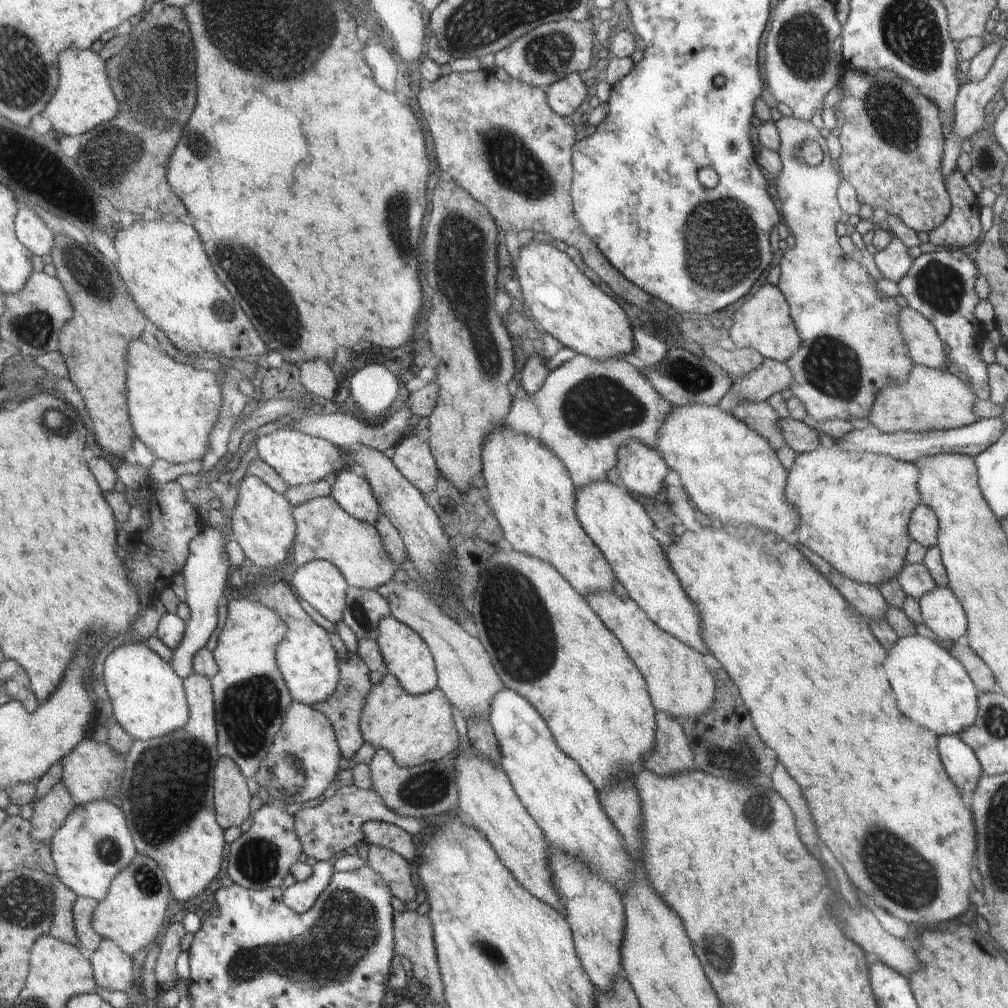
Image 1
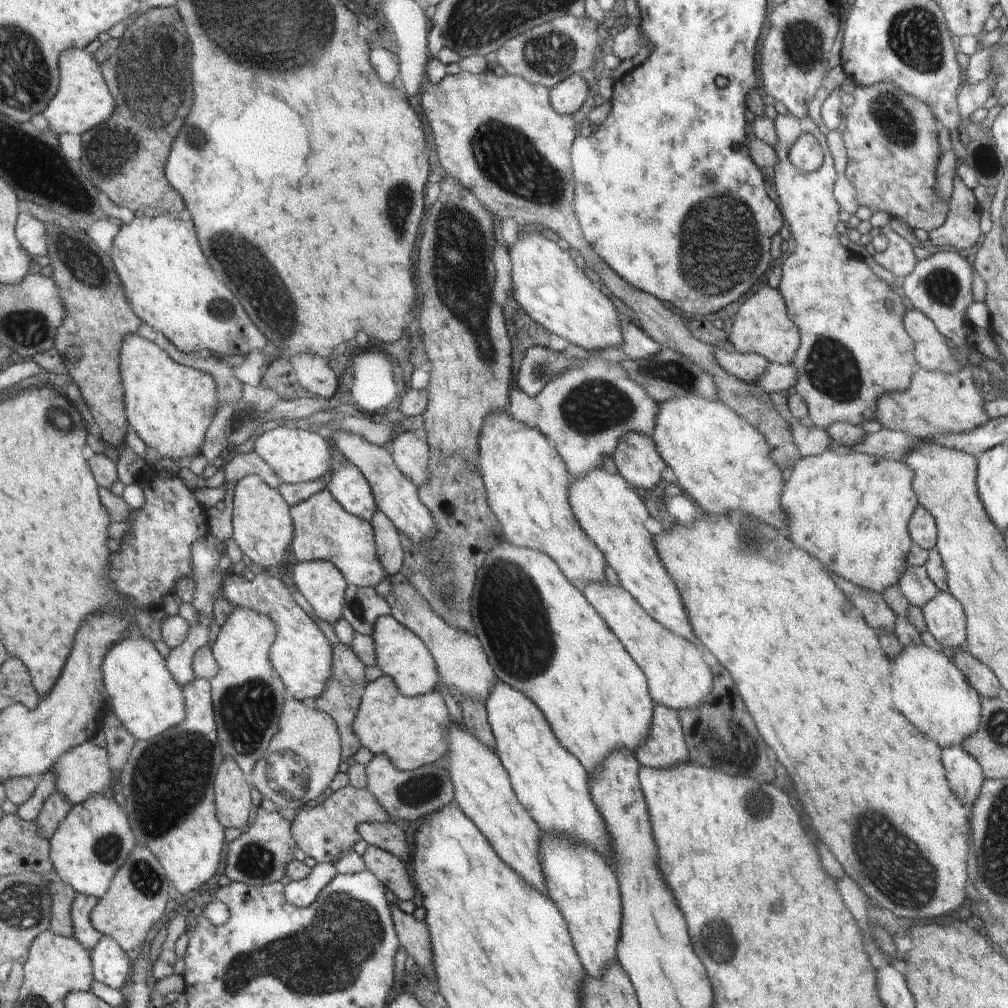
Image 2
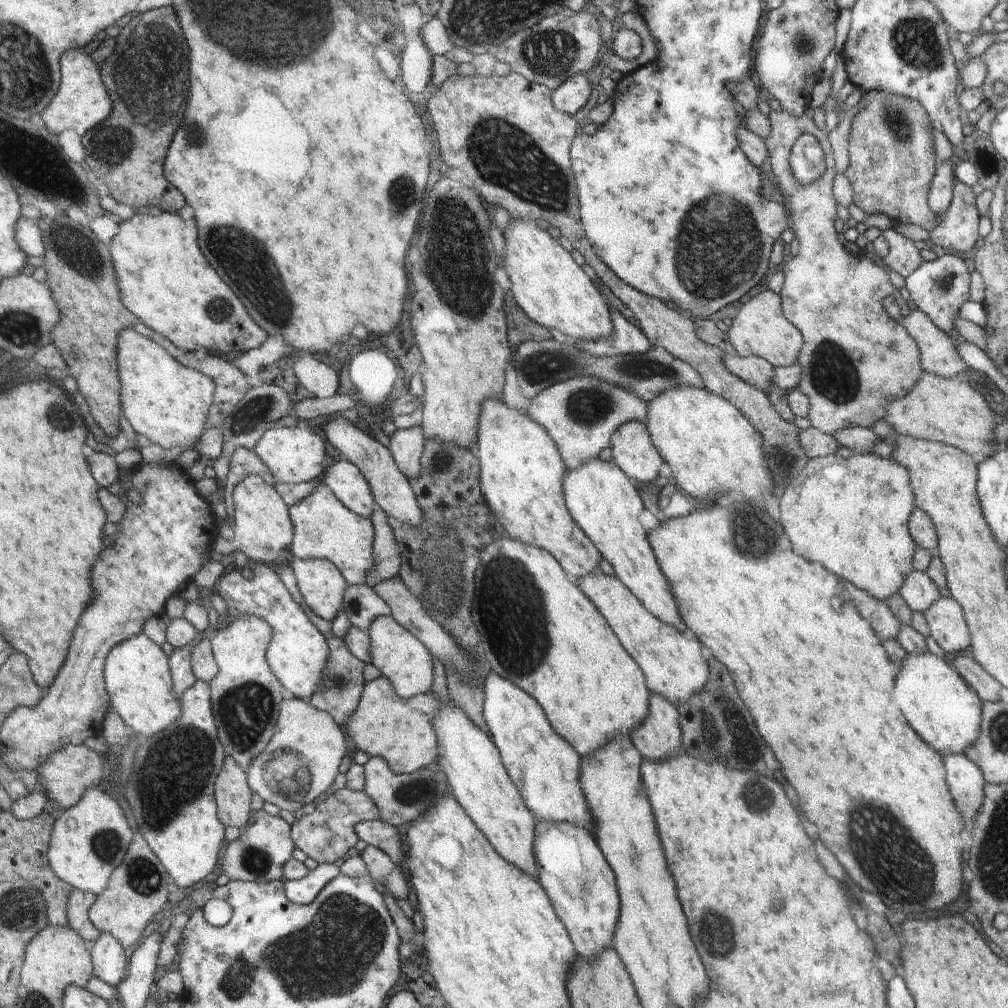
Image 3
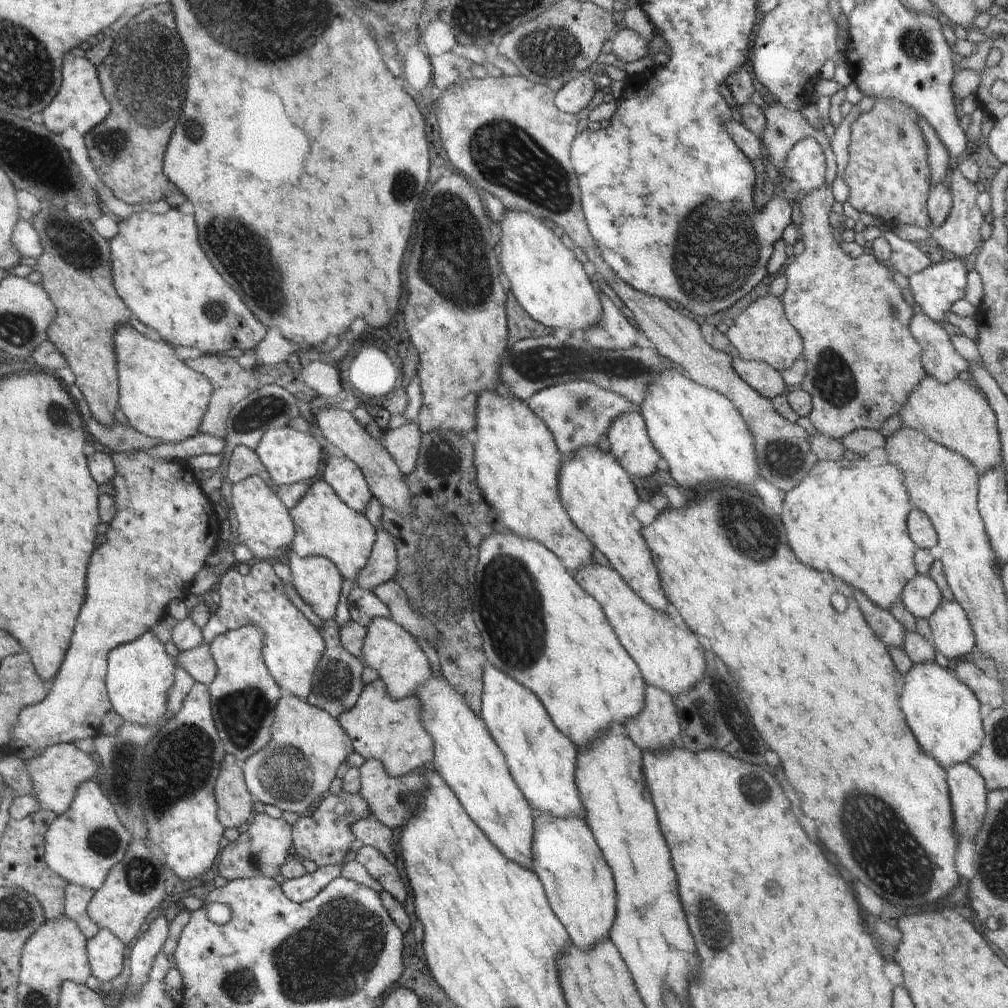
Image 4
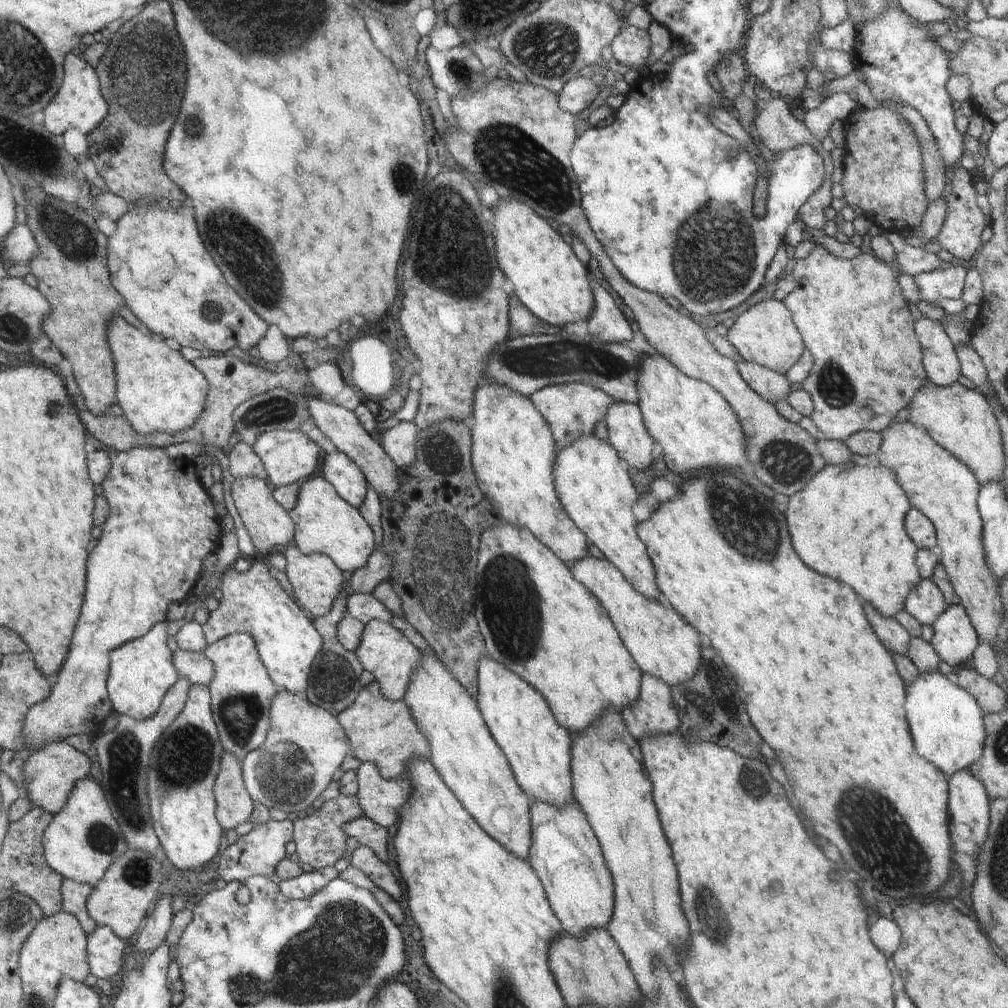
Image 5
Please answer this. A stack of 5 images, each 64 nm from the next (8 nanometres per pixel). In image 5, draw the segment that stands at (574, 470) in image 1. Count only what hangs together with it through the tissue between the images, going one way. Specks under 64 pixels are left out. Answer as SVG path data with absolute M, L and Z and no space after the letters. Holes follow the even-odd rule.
M585 383L551 385L538 390L529 400L548 422L553 437L556 438L557 446L562 447L578 441L583 435L594 435L596 425L606 420L610 406L614 402L620 402L602 389Z

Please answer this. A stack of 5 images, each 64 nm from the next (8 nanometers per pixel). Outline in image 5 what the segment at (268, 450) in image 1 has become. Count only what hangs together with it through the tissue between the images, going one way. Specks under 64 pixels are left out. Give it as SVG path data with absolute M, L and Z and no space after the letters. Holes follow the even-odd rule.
M275 429L259 435L252 448L262 460L267 471L267 479L275 488L302 482L302 478L310 478L318 468L319 446L316 446L306 434L296 429L292 431Z

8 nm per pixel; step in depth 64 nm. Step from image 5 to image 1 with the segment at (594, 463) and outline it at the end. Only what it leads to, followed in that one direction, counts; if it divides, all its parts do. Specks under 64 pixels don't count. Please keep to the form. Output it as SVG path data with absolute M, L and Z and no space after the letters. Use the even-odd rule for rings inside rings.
M608 478L592 482L578 490L576 507L582 528L605 553L615 577L626 588L629 598L664 632L702 654L710 654L702 638L700 614L692 600L686 596L673 568L670 568L665 550L654 540L654 522L646 516L646 510L640 506L640 502L634 500L624 487L614 484Z

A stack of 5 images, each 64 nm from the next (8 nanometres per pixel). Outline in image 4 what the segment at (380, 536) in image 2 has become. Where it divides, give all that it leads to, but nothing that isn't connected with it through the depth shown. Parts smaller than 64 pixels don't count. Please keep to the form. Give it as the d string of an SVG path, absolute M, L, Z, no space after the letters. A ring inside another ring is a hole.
M382 526L377 529L377 544L374 544L371 560L367 568L359 573L354 585L362 589L374 591L380 584L386 583L397 576L398 552L393 536Z

